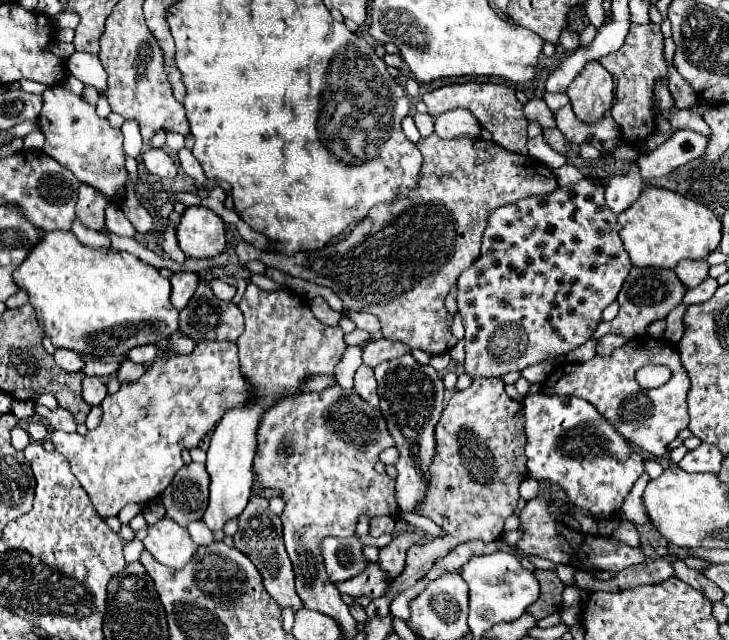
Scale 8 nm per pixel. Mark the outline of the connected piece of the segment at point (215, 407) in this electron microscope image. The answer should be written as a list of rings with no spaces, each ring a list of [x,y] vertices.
[[[201,341],[189,355],[163,355],[151,363],[137,381],[121,383],[117,393],[103,399],[103,419],[97,429],[87,435],[53,431],[51,441],[71,463],[73,475],[89,493],[97,513],[107,519],[115,517],[127,503],[147,505],[157,499],[167,489],[173,475],[183,467],[181,451],[199,447],[201,437],[215,429],[227,409],[239,409],[239,405],[247,405],[247,401],[251,401],[251,385],[247,385],[239,373],[237,345],[231,341]]]

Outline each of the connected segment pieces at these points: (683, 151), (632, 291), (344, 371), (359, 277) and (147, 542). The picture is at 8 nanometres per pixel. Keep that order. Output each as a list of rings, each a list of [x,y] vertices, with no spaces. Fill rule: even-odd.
[[[681,129],[675,131],[671,139],[667,139],[663,145],[659,145],[651,153],[639,155],[639,171],[643,179],[651,177],[663,177],[669,175],[673,169],[689,163],[691,159],[703,157],[707,151],[709,139],[706,136],[691,131],[691,129]]]
[[[633,267],[629,277],[623,283],[623,289],[619,291],[619,315],[609,321],[609,323],[601,323],[593,336],[598,340],[607,333],[617,333],[623,337],[633,337],[633,335],[643,335],[647,325],[667,317],[667,313],[677,307],[681,303],[685,295],[685,287],[681,285],[681,281],[677,279],[675,271],[671,269],[655,269],[655,267],[645,267],[645,269],[637,269]]]
[[[347,346],[339,365],[335,367],[335,379],[341,387],[353,389],[353,375],[357,367],[363,363],[362,348],[358,346]]]
[[[435,133],[419,139],[417,149],[423,155],[423,165],[419,171],[419,181],[409,195],[395,197],[391,203],[375,205],[367,217],[339,243],[331,243],[323,249],[297,253],[293,257],[273,255],[253,245],[239,241],[235,245],[235,255],[243,267],[249,261],[261,261],[265,267],[275,267],[291,277],[301,277],[305,281],[333,289],[343,301],[343,309],[355,313],[375,313],[381,323],[383,339],[401,341],[409,349],[421,349],[427,355],[447,353],[455,347],[457,339],[451,335],[453,317],[447,313],[443,299],[455,285],[461,271],[465,271],[477,257],[481,249],[481,237],[485,231],[487,215],[495,207],[515,203],[531,195],[547,195],[557,189],[555,173],[539,159],[529,155],[517,155],[495,141],[457,137],[441,139]]]
[[[163,517],[155,525],[147,529],[147,537],[143,539],[145,549],[159,561],[171,569],[181,569],[195,555],[197,545],[185,527],[177,525],[169,517]]]

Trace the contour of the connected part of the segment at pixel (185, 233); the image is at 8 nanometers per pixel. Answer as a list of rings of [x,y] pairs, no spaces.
[[[203,205],[187,207],[177,225],[177,241],[187,257],[215,257],[227,245],[225,223],[215,211]]]

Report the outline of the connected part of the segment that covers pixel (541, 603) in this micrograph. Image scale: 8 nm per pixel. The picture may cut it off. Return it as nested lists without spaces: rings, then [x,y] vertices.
[[[535,569],[535,579],[541,585],[541,595],[539,595],[539,599],[533,605],[529,605],[527,613],[533,615],[535,619],[545,619],[551,613],[555,613],[555,611],[561,609],[565,585],[559,581],[559,577],[555,575],[555,571]]]

